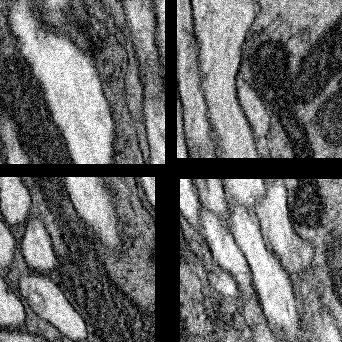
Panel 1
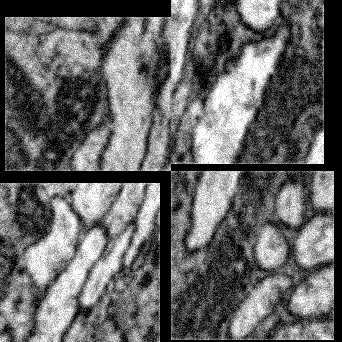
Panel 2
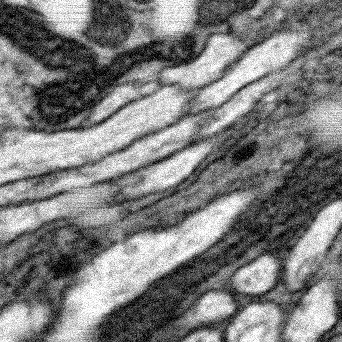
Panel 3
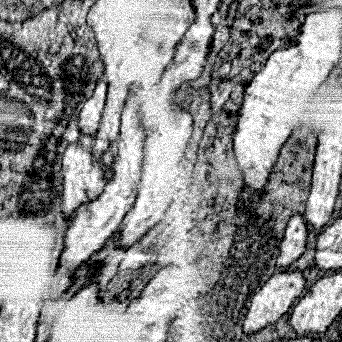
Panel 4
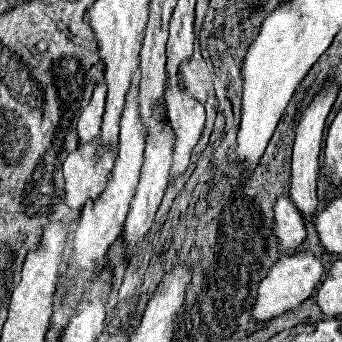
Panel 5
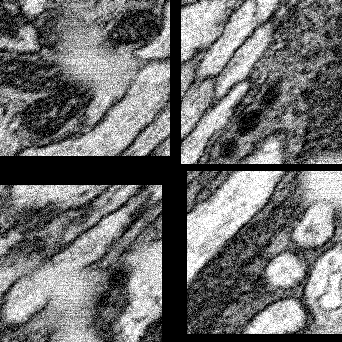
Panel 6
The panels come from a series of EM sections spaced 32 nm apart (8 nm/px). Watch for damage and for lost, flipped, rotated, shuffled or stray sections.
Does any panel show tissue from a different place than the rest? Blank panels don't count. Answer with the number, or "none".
none

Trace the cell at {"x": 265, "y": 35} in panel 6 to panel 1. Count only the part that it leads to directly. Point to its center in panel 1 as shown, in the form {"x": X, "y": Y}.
{"x": 229, "y": 257}

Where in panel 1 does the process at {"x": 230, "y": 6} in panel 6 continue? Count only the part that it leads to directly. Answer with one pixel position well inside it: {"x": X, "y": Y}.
{"x": 296, "y": 255}

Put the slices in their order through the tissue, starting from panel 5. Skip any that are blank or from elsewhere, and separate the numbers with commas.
5, 4, 1, 3, 2, 6

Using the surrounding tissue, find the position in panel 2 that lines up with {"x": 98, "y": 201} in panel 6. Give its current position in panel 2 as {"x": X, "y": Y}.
{"x": 155, "y": 129}

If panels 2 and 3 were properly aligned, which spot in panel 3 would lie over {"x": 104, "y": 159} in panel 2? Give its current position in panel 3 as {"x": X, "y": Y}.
{"x": 129, "y": 107}

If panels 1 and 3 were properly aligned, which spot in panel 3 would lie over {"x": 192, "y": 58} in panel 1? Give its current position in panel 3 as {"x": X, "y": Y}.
{"x": 66, "y": 172}

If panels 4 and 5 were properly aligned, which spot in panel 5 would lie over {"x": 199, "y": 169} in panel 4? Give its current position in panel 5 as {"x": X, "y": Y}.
{"x": 204, "y": 158}

